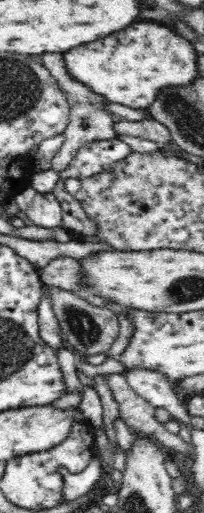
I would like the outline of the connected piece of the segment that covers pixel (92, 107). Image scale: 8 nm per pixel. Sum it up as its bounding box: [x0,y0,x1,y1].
[40,53,116,173]

